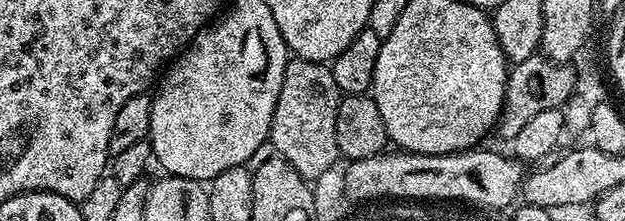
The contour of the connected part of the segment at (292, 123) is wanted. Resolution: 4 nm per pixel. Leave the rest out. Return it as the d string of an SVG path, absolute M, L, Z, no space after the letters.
M295 57L284 66L278 101L272 114L270 140L275 154L284 159L302 176L315 181L320 174L335 168L340 158L336 144L336 110L342 92L336 87L328 63L315 63Z

